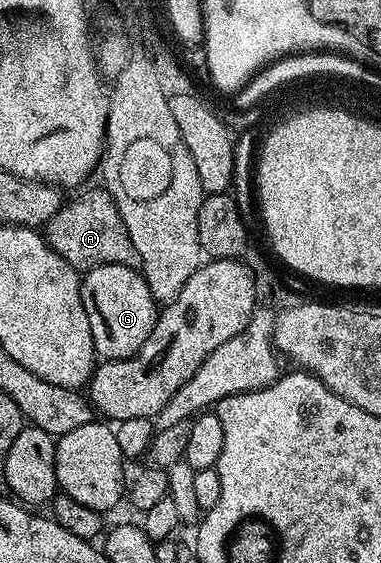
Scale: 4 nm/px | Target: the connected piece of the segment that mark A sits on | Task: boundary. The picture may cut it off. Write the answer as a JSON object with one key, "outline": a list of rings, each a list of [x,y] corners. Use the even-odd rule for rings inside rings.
{"outline":[[[101,186],[94,187],[91,191],[86,191],[83,195],[78,195],[74,200],[63,204],[63,207],[56,212],[46,222],[44,228],[46,244],[64,257],[68,265],[72,265],[75,271],[85,273],[91,271],[94,267],[100,265],[128,265],[129,267],[138,267],[138,254],[132,245],[132,237],[128,237],[128,229],[124,229],[124,221],[120,217],[120,209],[116,209],[116,201]]]}

